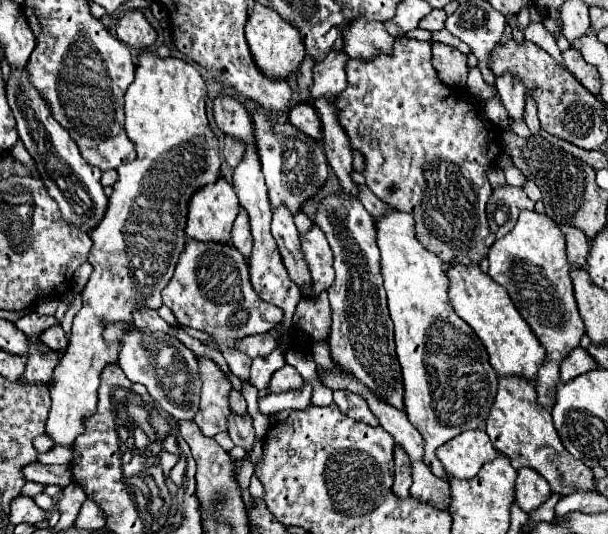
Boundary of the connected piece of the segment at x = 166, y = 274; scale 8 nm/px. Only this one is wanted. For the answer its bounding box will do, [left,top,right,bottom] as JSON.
[45,54,221,448]

